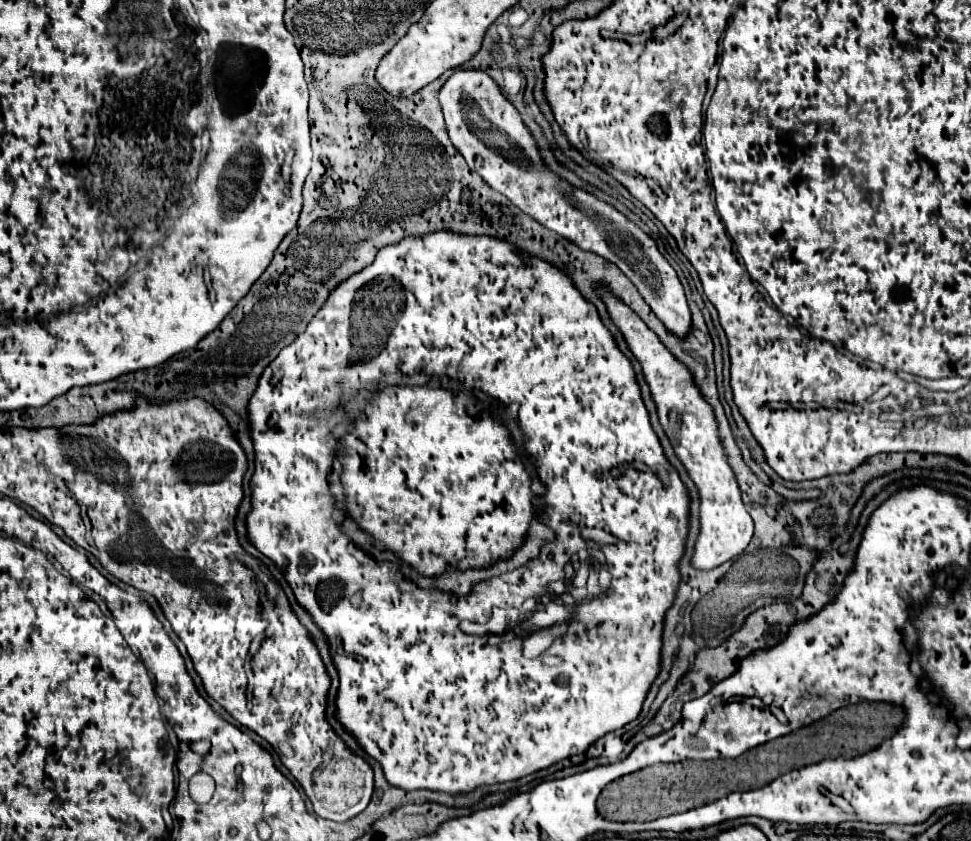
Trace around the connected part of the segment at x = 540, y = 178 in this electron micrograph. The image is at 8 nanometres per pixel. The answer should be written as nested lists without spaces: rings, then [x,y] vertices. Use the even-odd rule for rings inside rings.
[[[454,72],[440,88],[438,102],[442,106],[450,142],[464,156],[472,172],[476,172],[492,190],[504,194],[516,208],[538,220],[548,230],[554,230],[576,246],[614,262],[638,288],[640,296],[652,308],[656,318],[668,328],[668,332],[680,340],[686,340],[692,330],[692,314],[684,288],[674,268],[658,252],[656,242],[610,204],[584,190],[572,188],[568,182],[544,168],[536,152],[536,144],[518,110],[506,100],[500,86],[486,72]],[[484,136],[490,136],[492,140],[486,140]]]

